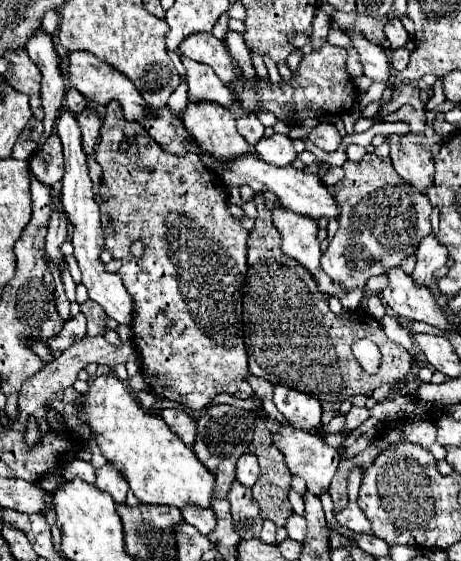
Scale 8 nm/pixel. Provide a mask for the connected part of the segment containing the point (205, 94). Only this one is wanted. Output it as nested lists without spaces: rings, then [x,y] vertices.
[[[187,57],[181,59],[187,69],[187,85],[189,85],[189,101],[211,101],[221,107],[231,107],[235,97],[233,91],[219,83],[219,77],[213,73],[209,65],[191,61]]]

